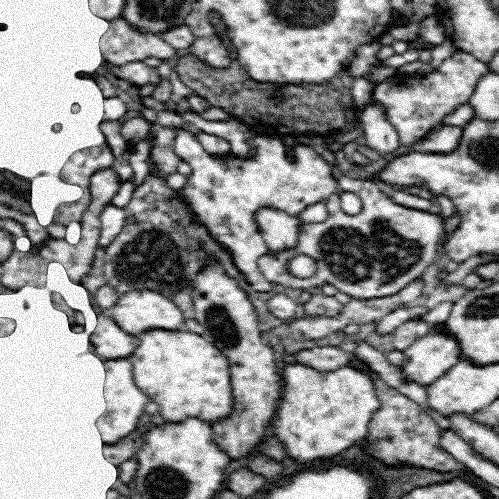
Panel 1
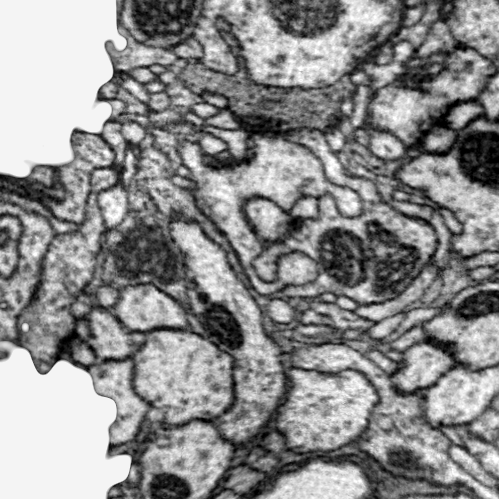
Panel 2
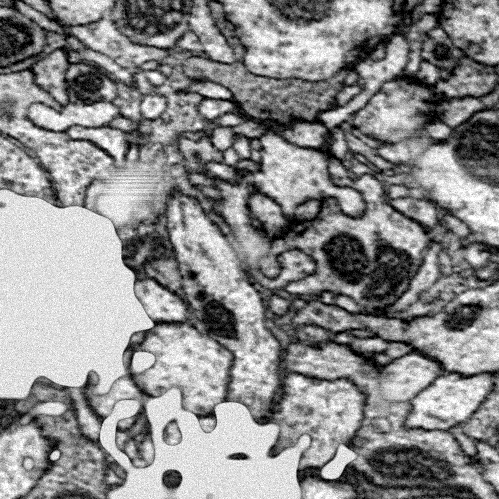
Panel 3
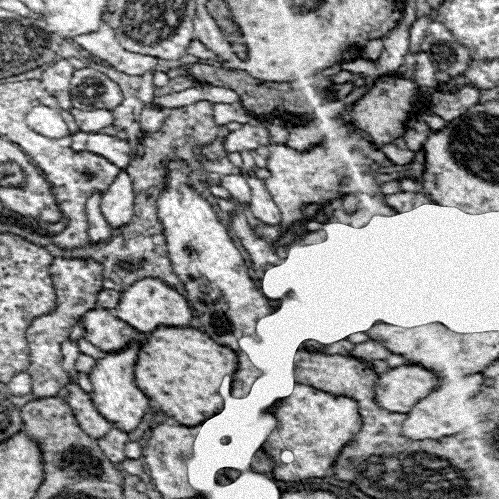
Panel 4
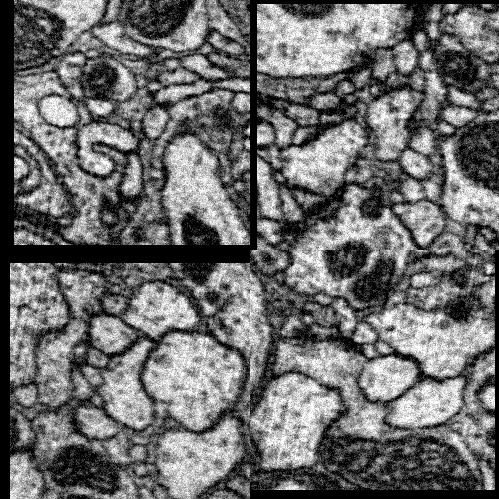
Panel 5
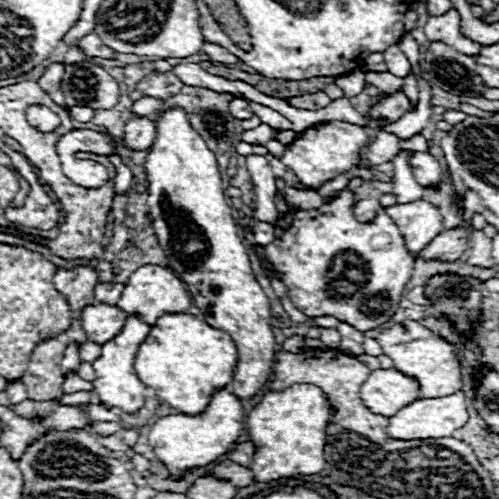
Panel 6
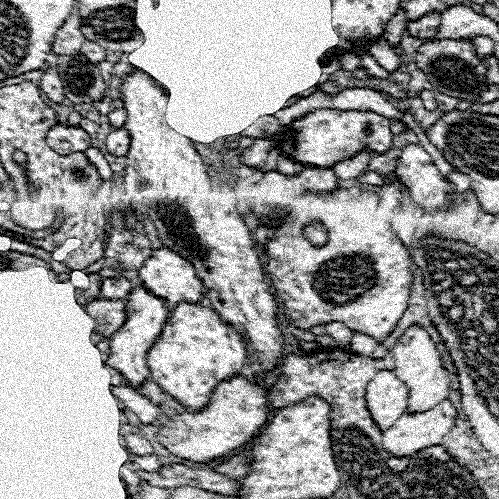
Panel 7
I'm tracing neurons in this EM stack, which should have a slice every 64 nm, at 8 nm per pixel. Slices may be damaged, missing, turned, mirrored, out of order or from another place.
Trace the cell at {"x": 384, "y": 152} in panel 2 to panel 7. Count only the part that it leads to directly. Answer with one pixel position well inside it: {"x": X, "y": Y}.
{"x": 417, "y": 171}

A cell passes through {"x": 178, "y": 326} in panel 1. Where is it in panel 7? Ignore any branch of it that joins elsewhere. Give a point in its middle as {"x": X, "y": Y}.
{"x": 166, "y": 273}

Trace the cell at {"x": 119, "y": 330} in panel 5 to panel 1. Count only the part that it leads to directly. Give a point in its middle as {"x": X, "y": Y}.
{"x": 111, "y": 342}

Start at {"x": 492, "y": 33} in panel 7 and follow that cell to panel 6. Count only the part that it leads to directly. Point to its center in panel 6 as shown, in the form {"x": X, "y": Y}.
{"x": 473, "y": 28}

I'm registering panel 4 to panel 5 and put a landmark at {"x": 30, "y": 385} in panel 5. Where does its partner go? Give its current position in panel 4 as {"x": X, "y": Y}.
{"x": 24, "y": 378}

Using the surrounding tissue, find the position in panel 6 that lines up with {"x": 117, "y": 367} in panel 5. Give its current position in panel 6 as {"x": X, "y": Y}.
{"x": 109, "y": 356}

